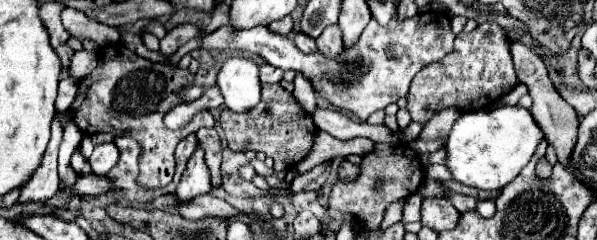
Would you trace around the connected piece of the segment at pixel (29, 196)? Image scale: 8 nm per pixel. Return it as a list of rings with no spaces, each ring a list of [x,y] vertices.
[[[58,116],[52,120],[52,138],[48,142],[48,148],[44,152],[40,168],[34,172],[34,176],[28,180],[28,184],[22,188],[22,194],[18,202],[46,202],[52,198],[60,186],[58,178],[58,146],[62,142],[62,126]]]

